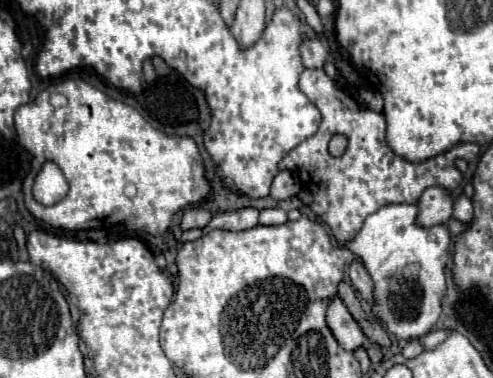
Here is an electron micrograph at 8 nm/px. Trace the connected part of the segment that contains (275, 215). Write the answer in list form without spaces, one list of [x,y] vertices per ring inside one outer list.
[[[280,208],[262,210],[259,214],[258,224],[265,226],[277,226],[288,221],[287,213]]]

